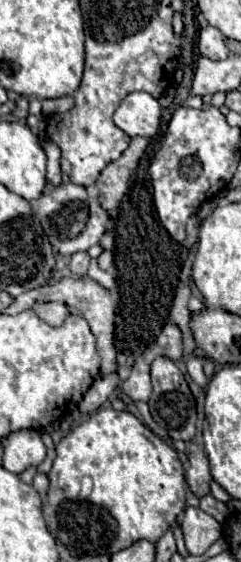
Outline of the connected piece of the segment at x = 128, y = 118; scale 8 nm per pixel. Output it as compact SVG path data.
M130 93L114 113L114 123L130 137L154 137L160 127L162 109L150 93Z

